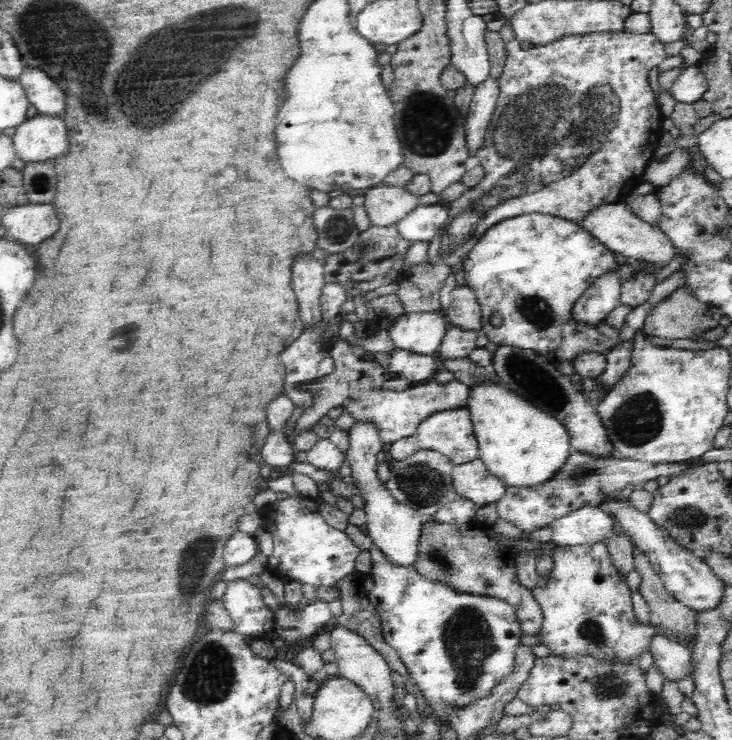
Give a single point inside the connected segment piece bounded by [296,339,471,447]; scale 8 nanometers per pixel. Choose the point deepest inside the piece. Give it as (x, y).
(355, 384)

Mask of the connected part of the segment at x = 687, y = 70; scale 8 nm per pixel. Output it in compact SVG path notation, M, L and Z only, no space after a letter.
M681 66L680 73L671 88L677 102L692 104L702 99L706 86L702 71L697 66Z

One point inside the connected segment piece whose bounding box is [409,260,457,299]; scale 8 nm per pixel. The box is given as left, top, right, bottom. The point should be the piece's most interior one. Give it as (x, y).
(430, 278)

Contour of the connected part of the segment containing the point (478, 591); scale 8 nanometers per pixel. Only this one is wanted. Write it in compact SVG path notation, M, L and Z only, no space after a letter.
M426 520L418 538L417 560L410 566L432 582L442 583L456 592L494 597L512 605L524 635L536 635L543 616L532 591L517 579L512 546L488 535L489 526L473 520L462 524L442 524Z

